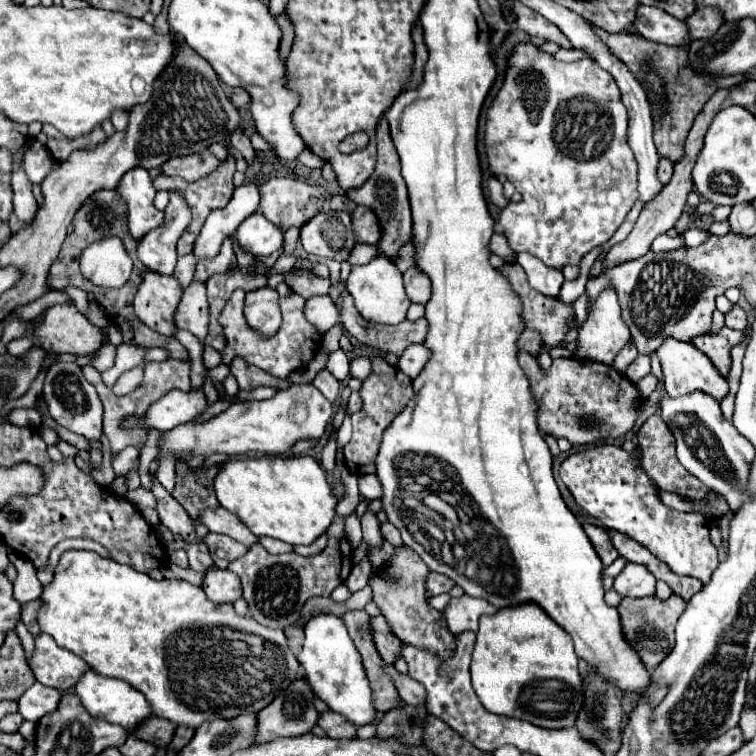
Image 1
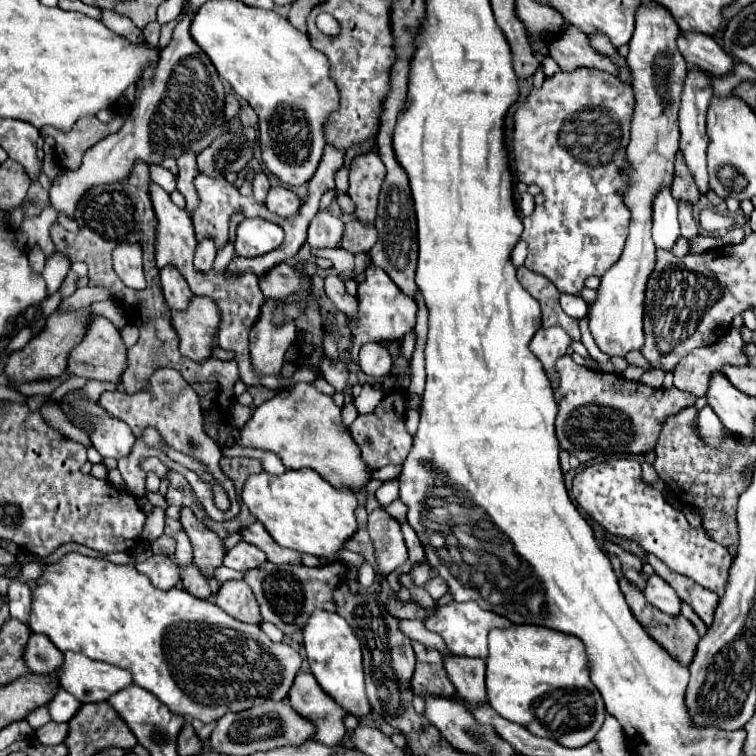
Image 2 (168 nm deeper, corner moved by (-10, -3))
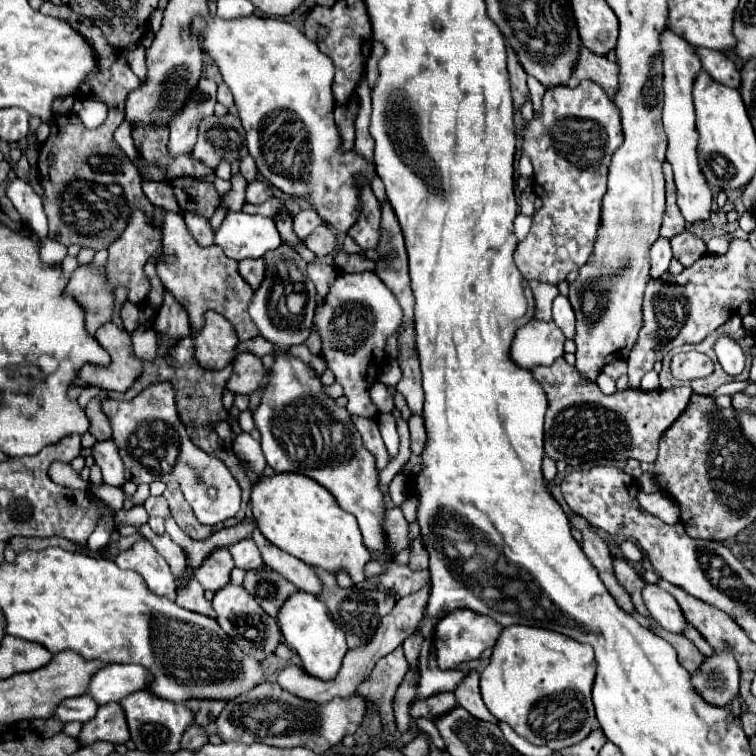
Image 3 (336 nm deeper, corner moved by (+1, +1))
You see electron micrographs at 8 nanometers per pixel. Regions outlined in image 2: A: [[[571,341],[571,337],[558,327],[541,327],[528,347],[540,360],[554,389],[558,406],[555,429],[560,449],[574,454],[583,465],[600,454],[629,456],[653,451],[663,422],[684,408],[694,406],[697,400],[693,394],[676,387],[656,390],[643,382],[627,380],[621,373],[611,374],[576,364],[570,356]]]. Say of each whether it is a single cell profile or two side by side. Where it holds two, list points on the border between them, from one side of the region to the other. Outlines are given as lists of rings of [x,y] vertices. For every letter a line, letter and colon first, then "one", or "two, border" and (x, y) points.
A: two, border (569, 352), (566, 352), (555, 363), (559, 377), (559, 385), (556, 391)

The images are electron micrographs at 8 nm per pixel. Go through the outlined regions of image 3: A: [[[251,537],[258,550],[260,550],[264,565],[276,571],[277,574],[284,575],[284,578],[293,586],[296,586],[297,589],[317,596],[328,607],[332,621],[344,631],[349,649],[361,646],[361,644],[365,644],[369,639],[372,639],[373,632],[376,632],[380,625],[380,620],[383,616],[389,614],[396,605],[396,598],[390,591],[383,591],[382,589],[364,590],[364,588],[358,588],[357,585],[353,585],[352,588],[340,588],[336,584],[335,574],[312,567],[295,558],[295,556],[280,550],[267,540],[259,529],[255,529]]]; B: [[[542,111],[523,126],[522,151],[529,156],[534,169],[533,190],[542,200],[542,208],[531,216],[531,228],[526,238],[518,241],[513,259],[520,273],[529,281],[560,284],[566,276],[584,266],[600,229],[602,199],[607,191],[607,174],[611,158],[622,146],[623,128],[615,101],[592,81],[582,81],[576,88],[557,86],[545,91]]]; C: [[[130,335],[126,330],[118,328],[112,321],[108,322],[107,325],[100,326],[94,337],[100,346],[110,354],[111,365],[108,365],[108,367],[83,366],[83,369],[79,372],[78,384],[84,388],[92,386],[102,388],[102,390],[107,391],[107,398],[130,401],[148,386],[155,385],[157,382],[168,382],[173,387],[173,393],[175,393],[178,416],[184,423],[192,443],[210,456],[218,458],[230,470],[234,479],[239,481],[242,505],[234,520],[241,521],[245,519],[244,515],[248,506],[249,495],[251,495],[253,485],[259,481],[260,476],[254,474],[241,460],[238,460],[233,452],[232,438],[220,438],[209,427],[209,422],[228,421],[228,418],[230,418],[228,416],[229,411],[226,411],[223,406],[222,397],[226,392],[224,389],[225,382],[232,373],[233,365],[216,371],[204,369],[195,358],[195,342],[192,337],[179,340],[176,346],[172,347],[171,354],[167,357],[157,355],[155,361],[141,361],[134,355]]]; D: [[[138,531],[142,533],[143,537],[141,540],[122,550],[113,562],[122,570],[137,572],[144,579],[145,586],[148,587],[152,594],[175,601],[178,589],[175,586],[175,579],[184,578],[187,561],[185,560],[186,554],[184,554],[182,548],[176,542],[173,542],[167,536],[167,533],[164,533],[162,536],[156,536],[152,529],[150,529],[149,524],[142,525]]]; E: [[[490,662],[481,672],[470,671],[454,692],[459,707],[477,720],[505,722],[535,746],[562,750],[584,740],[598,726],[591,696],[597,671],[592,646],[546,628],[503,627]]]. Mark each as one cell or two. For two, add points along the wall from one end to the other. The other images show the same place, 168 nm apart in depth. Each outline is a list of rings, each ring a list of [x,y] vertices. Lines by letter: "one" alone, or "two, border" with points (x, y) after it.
A: two, border (315, 567), (317, 576), (322, 582), (322, 588), (316, 595)
B: one
C: two, border (143, 361), (140, 376), (126, 391), (107, 391)
D: two, border (143, 537), (151, 543), (163, 558), (175, 578)
E: two, border (479, 673), (480, 697), (485, 707), (499, 722)

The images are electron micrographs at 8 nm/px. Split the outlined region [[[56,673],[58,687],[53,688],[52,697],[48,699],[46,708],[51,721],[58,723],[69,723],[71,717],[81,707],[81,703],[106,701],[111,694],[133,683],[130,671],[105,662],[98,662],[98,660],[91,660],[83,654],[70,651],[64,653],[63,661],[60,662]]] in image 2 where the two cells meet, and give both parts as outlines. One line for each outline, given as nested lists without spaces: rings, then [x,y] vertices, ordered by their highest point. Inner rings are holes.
[[[70,651],[64,653],[63,661],[60,662],[56,673],[58,687],[63,688],[63,690],[75,696],[78,702],[82,703],[106,701],[111,694],[133,683],[130,671],[105,662],[98,662],[98,660],[91,660],[91,658],[86,658],[83,654]]]
[[[61,687],[53,688],[51,699],[48,699],[46,708],[50,714],[51,721],[69,723],[71,717],[79,710],[82,702],[78,702],[75,696],[69,694]]]

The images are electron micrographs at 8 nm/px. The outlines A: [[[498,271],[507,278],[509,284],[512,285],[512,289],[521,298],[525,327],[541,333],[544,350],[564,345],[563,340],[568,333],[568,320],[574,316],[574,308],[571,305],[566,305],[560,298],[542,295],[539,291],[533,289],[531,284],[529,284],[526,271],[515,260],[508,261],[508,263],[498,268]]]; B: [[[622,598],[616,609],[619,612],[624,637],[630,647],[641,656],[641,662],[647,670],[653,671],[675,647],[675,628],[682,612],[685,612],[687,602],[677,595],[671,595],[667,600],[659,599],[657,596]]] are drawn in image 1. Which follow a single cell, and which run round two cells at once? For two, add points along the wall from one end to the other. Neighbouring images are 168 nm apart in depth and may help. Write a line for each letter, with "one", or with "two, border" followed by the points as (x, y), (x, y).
A: one
B: one

